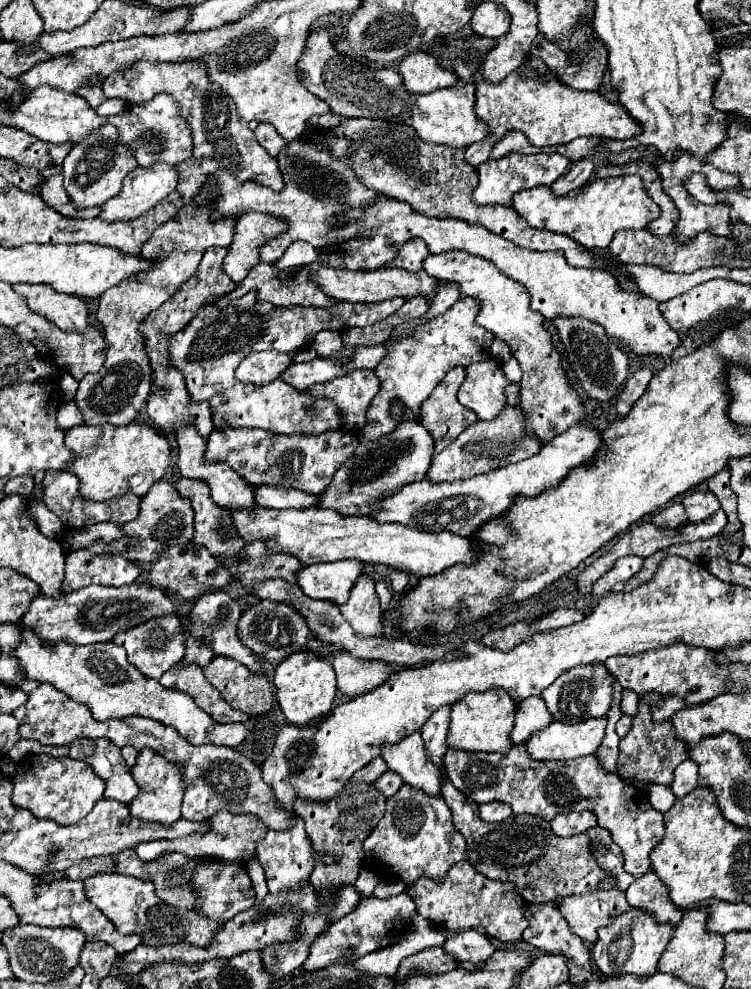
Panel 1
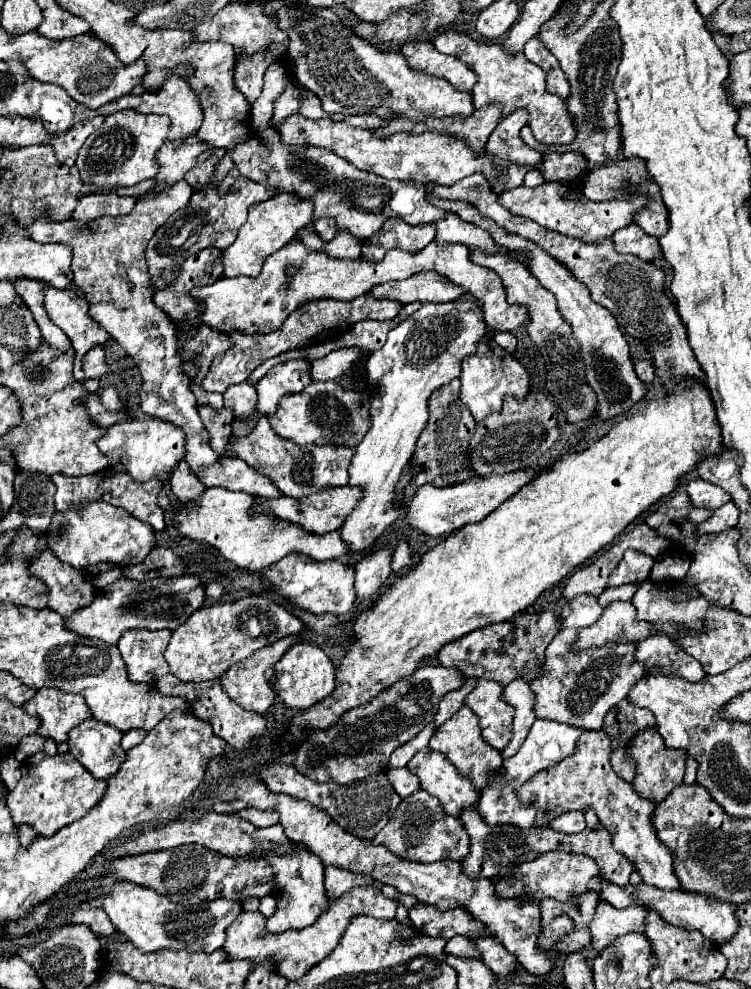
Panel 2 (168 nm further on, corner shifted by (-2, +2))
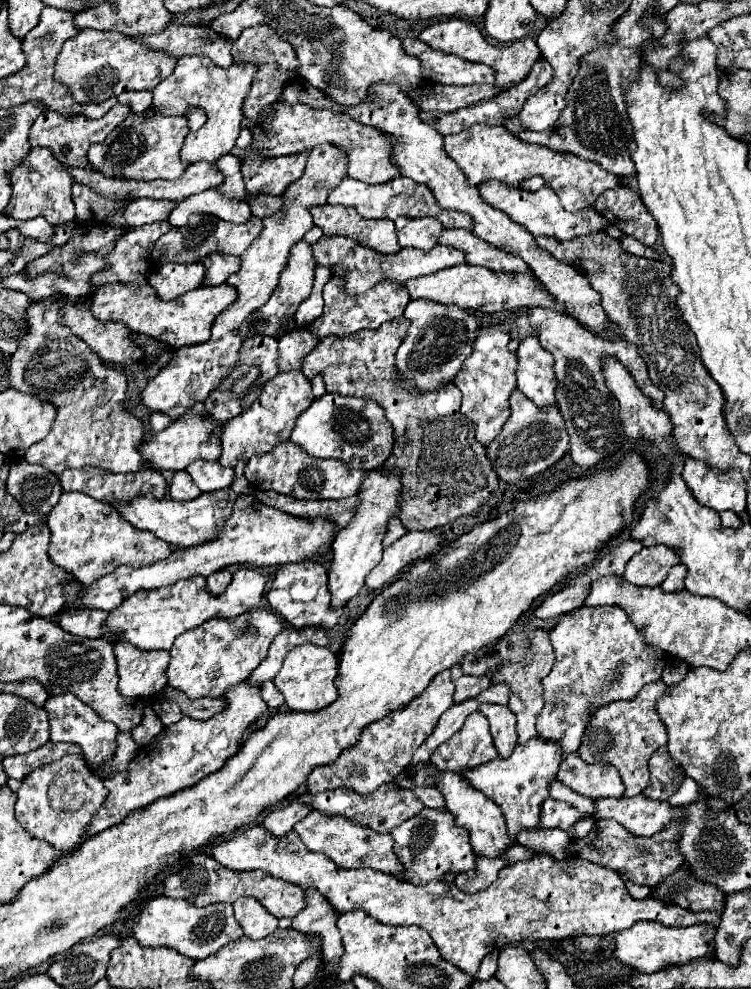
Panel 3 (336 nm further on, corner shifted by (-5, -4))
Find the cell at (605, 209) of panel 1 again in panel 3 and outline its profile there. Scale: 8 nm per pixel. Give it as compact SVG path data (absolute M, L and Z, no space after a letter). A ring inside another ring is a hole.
M481 183L479 193L487 203L505 211L513 221L517 221L519 225L529 229L535 237L537 235L551 235L561 241L569 241L569 239L575 239L575 237L581 237L581 235L587 235L593 231L601 231L609 225L609 221L603 215L599 215L597 211L593 211L591 207L577 211L577 213L565 211L551 187L541 187L537 191L525 191L525 189L505 187L503 183Z

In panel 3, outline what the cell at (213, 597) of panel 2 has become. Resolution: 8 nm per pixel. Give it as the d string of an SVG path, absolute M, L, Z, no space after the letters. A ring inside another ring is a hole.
M225 569L223 571L217 571L217 573L213 573L213 575L207 577L207 587L209 587L209 591L213 595L221 595L227 589L229 583L231 583L231 573L225 571Z

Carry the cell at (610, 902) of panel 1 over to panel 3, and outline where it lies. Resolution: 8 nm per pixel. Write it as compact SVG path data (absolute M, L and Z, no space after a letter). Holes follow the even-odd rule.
M639 921L635 927L625 931L611 933L613 941L617 945L615 959L619 959L625 965L635 967L641 973L655 973L671 965L683 965L693 959L705 957L713 953L713 939L715 939L715 927L709 925L691 925L691 927L665 927L661 923L651 921Z

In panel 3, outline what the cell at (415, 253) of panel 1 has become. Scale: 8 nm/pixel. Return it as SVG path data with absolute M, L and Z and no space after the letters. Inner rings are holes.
M399 217L395 219L397 225L397 237L401 247L415 247L421 251L429 251L437 245L437 237L443 231L443 225L433 217L421 217L421 219L409 219Z

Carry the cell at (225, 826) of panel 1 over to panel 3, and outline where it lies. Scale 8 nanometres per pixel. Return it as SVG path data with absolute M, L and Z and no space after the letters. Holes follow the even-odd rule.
M293 799L287 807L271 811L261 825L263 825L267 831L271 831L275 837L283 837L283 835L287 835L287 833L293 829L293 825L295 825L297 821L301 821L309 811L313 811L309 805L297 803L297 799Z

